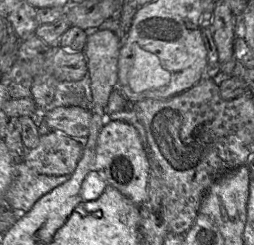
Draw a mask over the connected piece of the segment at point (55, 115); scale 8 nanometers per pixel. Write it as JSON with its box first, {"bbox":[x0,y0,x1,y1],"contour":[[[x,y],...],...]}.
{"bbox":[44,106,92,144],"contour":[[[60,106],[44,114],[44,122],[52,131],[60,131],[83,144],[86,141],[92,113],[79,106]]]}

